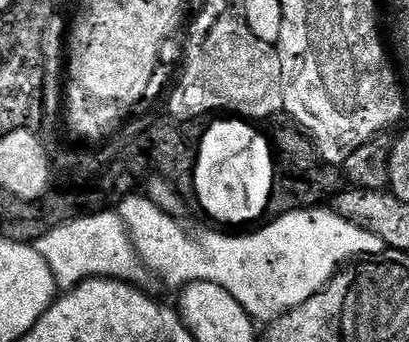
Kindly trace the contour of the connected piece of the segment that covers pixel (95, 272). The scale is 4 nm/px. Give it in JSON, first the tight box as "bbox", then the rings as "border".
{"bbox":[34,194,385,322],"border":[[[145,194],[125,196],[118,202],[119,216],[123,222],[117,213],[110,210],[84,214],[77,220],[48,228],[47,233],[40,240],[34,241],[35,251],[49,266],[60,289],[70,290],[82,284],[84,280],[98,278],[121,280],[147,290],[150,289],[151,272],[156,272],[169,287],[176,287],[175,289],[184,284],[192,284],[195,280],[208,280],[221,286],[221,290],[225,290],[233,298],[237,298],[237,302],[251,315],[252,320],[270,322],[281,314],[301,306],[301,302],[313,298],[313,294],[320,292],[334,278],[341,267],[341,262],[379,256],[385,251],[385,246],[381,238],[377,238],[377,234],[369,234],[369,230],[341,218],[333,210],[327,209],[326,212],[326,207],[323,206],[302,208],[300,212],[274,217],[267,222],[271,224],[249,233],[248,236],[222,236],[219,232],[211,232],[198,240],[197,237],[190,236],[175,221],[178,219],[172,213],[157,207]]]}

